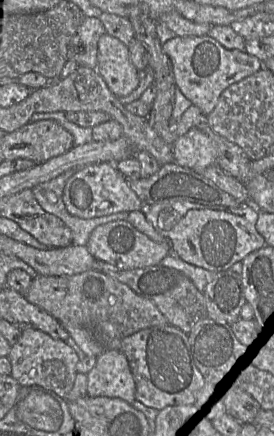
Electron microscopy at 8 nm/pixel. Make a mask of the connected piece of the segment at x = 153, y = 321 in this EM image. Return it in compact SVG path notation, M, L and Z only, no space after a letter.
M95 269L65 276L37 275L24 296L30 303L51 314L63 327L75 325L87 329L105 349L120 350L125 337L145 328L169 324L151 300Z

